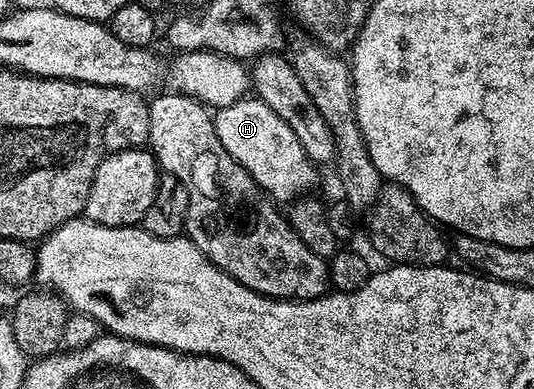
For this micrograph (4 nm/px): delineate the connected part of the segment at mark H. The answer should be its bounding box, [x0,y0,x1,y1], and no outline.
[215,96,317,204]

